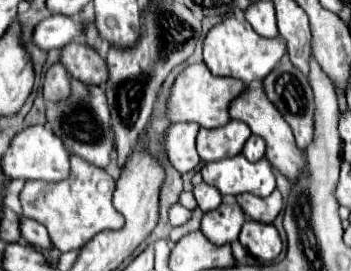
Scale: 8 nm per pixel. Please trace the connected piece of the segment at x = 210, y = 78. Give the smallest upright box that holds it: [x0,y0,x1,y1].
[168,63,246,127]

